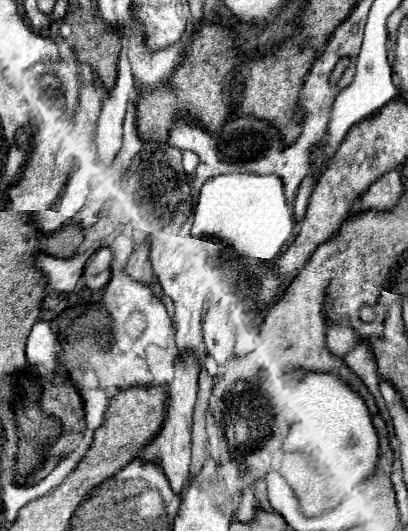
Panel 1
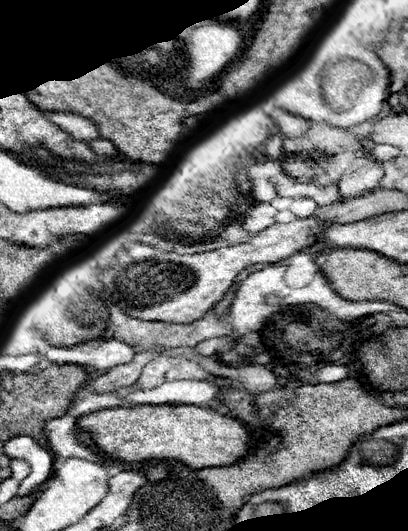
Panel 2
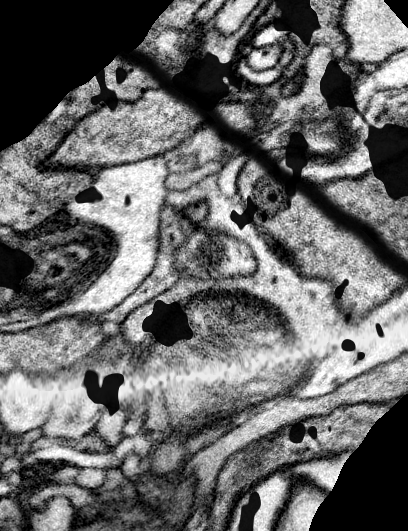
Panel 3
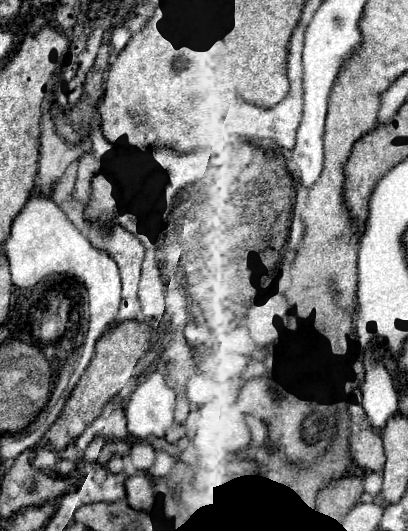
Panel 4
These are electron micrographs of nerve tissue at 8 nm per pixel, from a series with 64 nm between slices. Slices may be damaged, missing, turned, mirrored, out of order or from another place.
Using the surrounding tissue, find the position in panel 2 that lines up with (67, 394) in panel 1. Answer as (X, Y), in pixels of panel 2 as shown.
(371, 338)

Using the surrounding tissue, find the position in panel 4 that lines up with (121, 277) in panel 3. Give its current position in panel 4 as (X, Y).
(105, 288)

